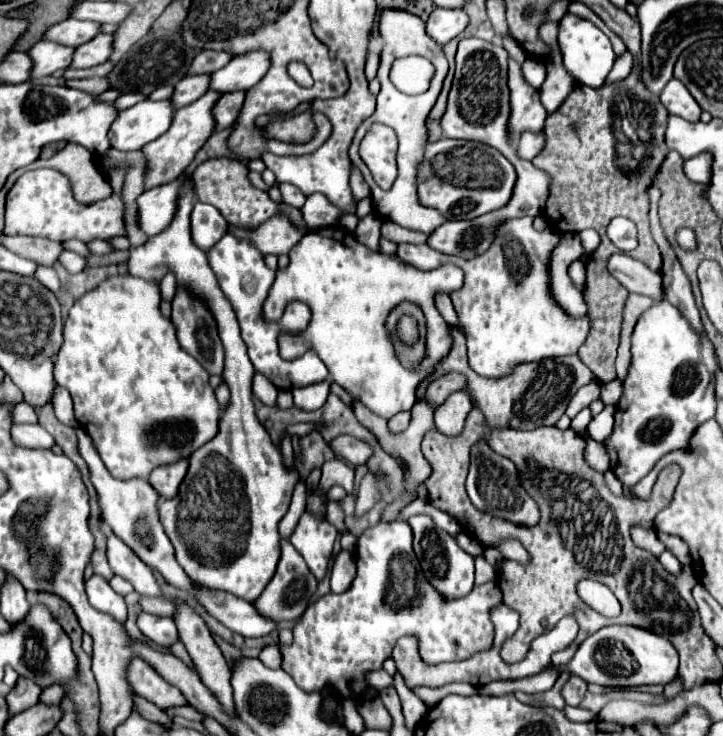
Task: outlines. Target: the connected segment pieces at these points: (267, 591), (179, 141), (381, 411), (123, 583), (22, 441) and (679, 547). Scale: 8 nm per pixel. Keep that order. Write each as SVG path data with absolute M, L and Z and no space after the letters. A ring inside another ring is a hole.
M282 540L282 556L276 574L270 580L270 584L262 590L262 596L252 604L254 608L258 608L258 612L270 616L270 620L274 622L294 622L296 618L302 616L302 610L306 610L306 604L312 600L312 594L316 594L316 584L318 584L316 578L308 570L306 562L296 552L296 548L288 540Z
M208 90L204 96L200 96L194 104L180 108L174 112L174 120L170 128L160 136L158 140L152 140L142 148L142 154L146 158L146 172L144 172L144 190L156 188L158 184L168 184L176 180L184 168L194 160L198 148L212 136L214 130L214 120L212 120L212 106L220 98L218 92Z
M340 224L330 226L330 228L318 228L318 230L310 230L302 236L302 240L288 252L290 264L282 270L276 270L276 280L270 288L268 300L264 304L264 316L268 320L280 320L282 318L282 308L290 302L290 300L300 300L304 304L310 306L312 318L306 326L306 330L302 332L280 332L280 356L286 360L294 360L298 356L302 356L308 350L314 350L320 360L324 360L330 378L334 382L338 382L346 392L352 394L352 398L358 398L364 406L368 406L372 412L376 412L378 416L390 420L394 414L402 412L402 410L410 410L416 402L416 386L432 372L434 364L438 364L450 350L452 346L452 336L448 332L448 326L444 322L444 318L440 316L440 312L434 306L434 296L438 292L451 293L462 287L464 282L464 272L454 266L454 264L444 264L436 268L436 270L418 270L412 264L402 262L396 254L382 254L382 252L370 252L370 248L366 248L364 244L358 244L358 240L354 240L354 234L346 232L346 230L338 230L344 228ZM402 300L410 300L422 306L424 316L426 316L426 326L428 326L428 336L426 336L426 358L422 360L420 368L410 372L406 370L394 356L394 348L392 342L384 330L384 318L388 316L388 312Z
M114 576L112 580L110 580L110 586L116 590L116 592L120 592L122 596L126 596L126 594L130 594L130 592L134 592L134 588L132 588L132 584L128 582L128 580L124 580L124 578L120 578L120 576Z
M14 424L12 440L24 448L50 448L54 444L54 438L38 424Z
M660 534L658 537L666 546L666 550L670 550L680 560L680 564L684 564L684 566L692 564L689 547L682 542L682 539L676 536L668 536L668 534Z

